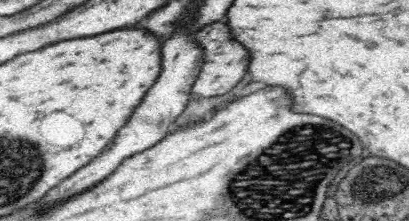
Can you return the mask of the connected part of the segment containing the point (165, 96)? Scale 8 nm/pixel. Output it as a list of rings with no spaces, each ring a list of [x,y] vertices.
[[[177,33],[173,35],[167,43],[163,43],[161,49],[161,73],[153,87],[147,91],[143,103],[137,107],[137,111],[131,115],[129,123],[117,133],[115,139],[105,148],[97,159],[93,159],[89,165],[81,167],[75,173],[72,173],[67,179],[59,182],[49,191],[47,197],[41,199],[43,205],[53,205],[55,201],[63,201],[65,197],[71,197],[75,193],[84,192],[87,187],[93,187],[93,183],[103,181],[115,171],[115,168],[127,157],[135,155],[137,151],[150,148],[169,133],[169,125],[183,113],[187,103],[191,100],[191,88],[196,83],[197,75],[200,74],[201,65],[203,65],[203,53],[191,43],[193,35],[183,35]]]

